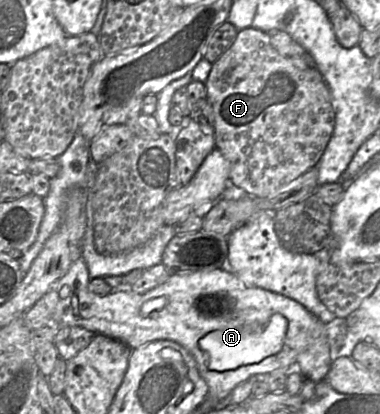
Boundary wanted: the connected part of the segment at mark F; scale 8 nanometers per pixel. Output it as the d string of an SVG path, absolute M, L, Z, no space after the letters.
M253 27L245 28L238 31L232 45L212 64L205 86L207 101L212 105L214 111L215 126L213 133L215 148L221 151L230 164L229 179L231 184L243 189L252 197L268 197L281 192L298 177L317 166L333 134L335 110L325 79L318 68L311 62L310 58L283 56L272 46L270 33Z

